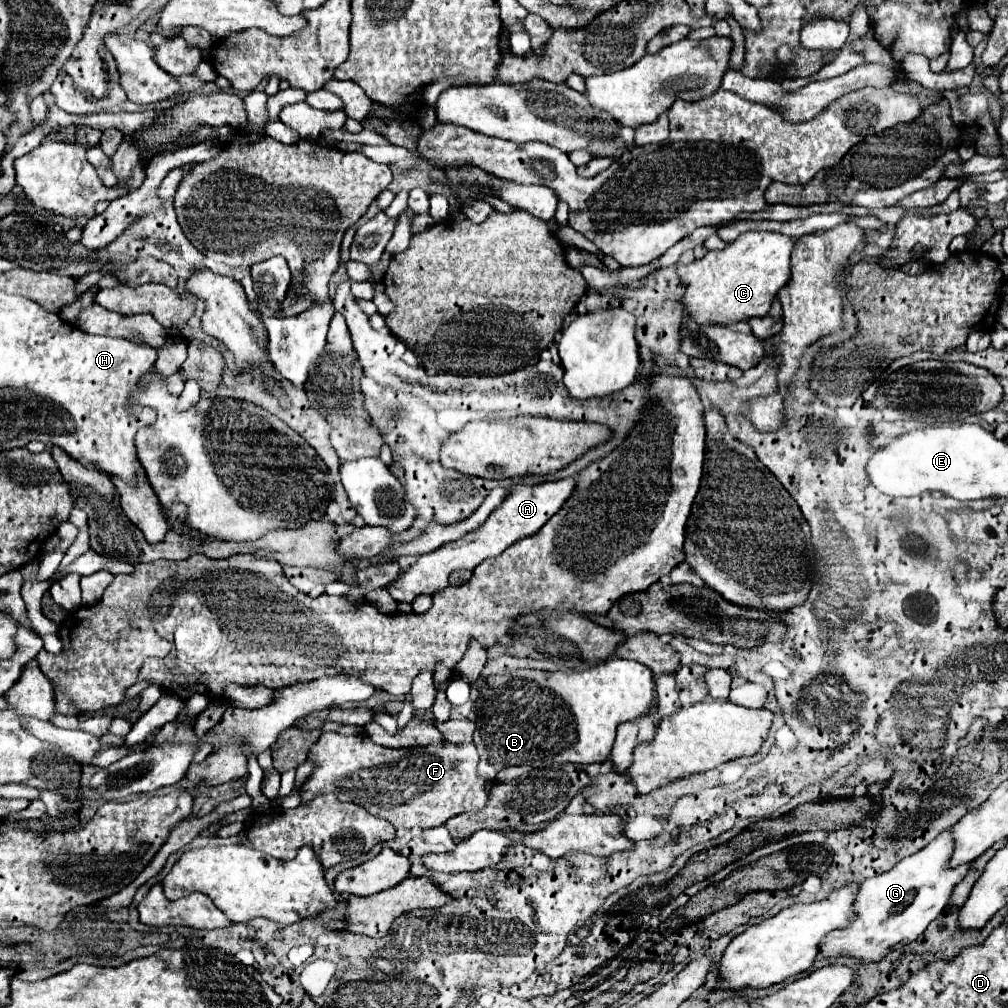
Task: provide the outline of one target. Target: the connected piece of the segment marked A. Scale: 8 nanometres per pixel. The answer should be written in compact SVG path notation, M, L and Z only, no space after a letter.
M576 475L562 481L550 481L534 487L526 485L512 485L508 489L508 495L504 501L488 515L488 519L482 523L482 527L470 531L458 541L446 543L438 547L432 553L420 555L418 561L392 583L392 597L396 601L414 601L418 595L434 595L440 589L446 589L448 577L456 569L474 569L478 563L482 563L488 557L500 555L504 549L508 549L512 543L534 535L566 501L566 497L572 495L576 483Z

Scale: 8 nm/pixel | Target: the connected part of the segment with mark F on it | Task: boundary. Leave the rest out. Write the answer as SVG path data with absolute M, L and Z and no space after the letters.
M326 731L310 747L308 759L314 763L314 771L302 785L302 791L298 793L302 799L302 805L312 801L316 795L336 793L340 801L362 805L372 815L388 819L396 829L400 827L406 827L406 829L438 827L446 823L446 819L450 817L456 817L464 811L480 811L486 805L486 787L490 783L478 777L478 771L476 771L478 751L474 745L470 747L442 745L442 747L416 747L416 749L386 749L382 745L372 743L368 735L364 733L346 737L334 731Z

